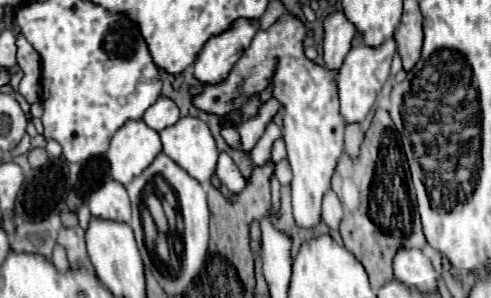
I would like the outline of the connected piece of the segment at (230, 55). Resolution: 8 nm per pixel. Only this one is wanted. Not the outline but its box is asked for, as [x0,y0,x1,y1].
[193,18,257,84]

